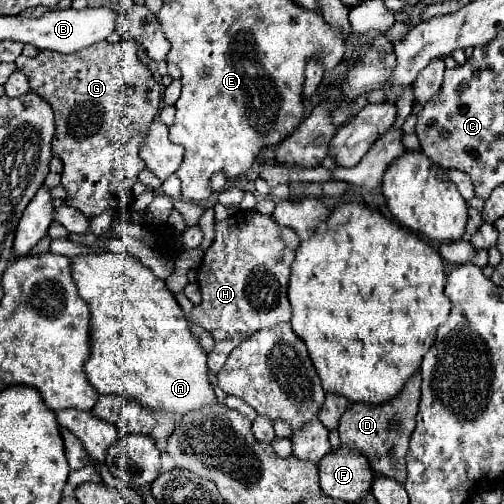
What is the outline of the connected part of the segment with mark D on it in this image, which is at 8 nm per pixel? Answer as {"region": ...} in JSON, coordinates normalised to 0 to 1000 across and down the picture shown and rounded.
{"region":[[[823,736],[804,768],[768,800],[728,804],[728,800],[692,800],[673,835],[677,879],[692,891],[716,895],[744,938],[788,950],[792,958],[808,954],[808,919],[804,903],[812,891],[812,871],[823,851],[823,823],[835,788],[835,740]]]}

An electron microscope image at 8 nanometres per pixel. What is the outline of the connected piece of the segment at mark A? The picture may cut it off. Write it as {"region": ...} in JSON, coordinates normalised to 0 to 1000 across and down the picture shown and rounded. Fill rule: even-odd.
{"region":[[[173,502],[141,510],[141,546],[157,589],[173,597],[181,617],[181,704],[165,724],[173,756],[192,780],[228,780],[248,792],[268,792],[284,808],[331,812],[363,827],[379,812],[427,800],[427,780],[411,748],[411,700],[395,688],[375,657],[375,641],[351,605],[343,581],[312,554],[296,530],[256,502]]]}

